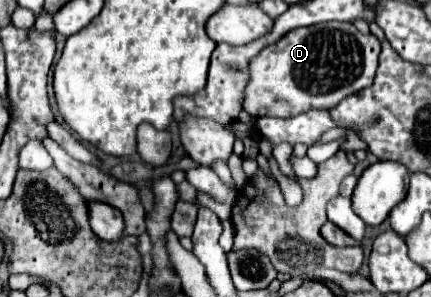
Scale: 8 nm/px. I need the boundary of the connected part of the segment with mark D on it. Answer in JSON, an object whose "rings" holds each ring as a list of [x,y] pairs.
{"rings":[[[322,22],[294,28],[250,60],[250,80],[244,90],[242,108],[254,118],[292,118],[312,108],[334,108],[346,96],[374,82],[378,54],[378,38],[360,34],[350,22]]]}

